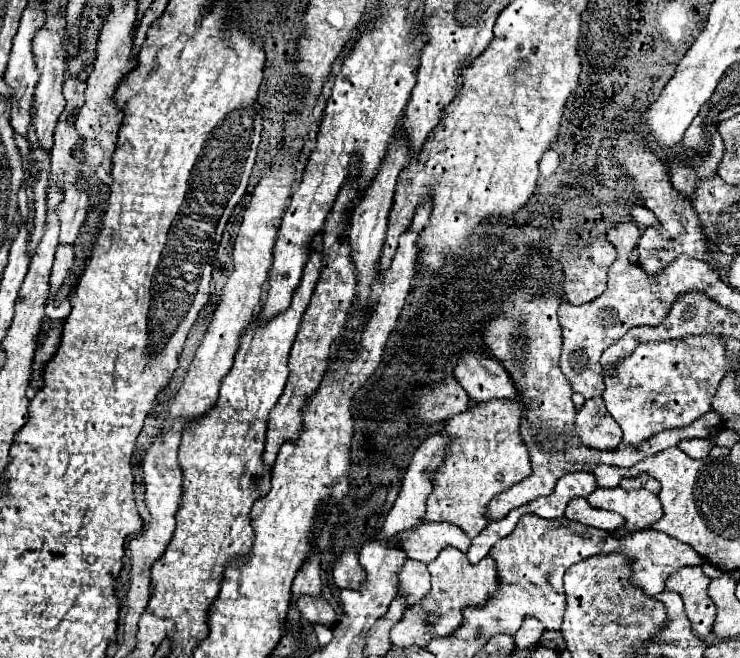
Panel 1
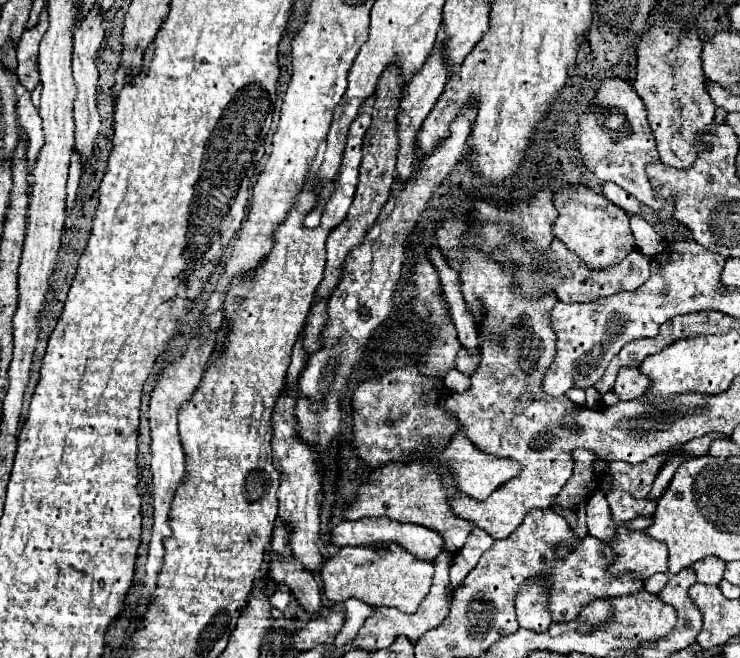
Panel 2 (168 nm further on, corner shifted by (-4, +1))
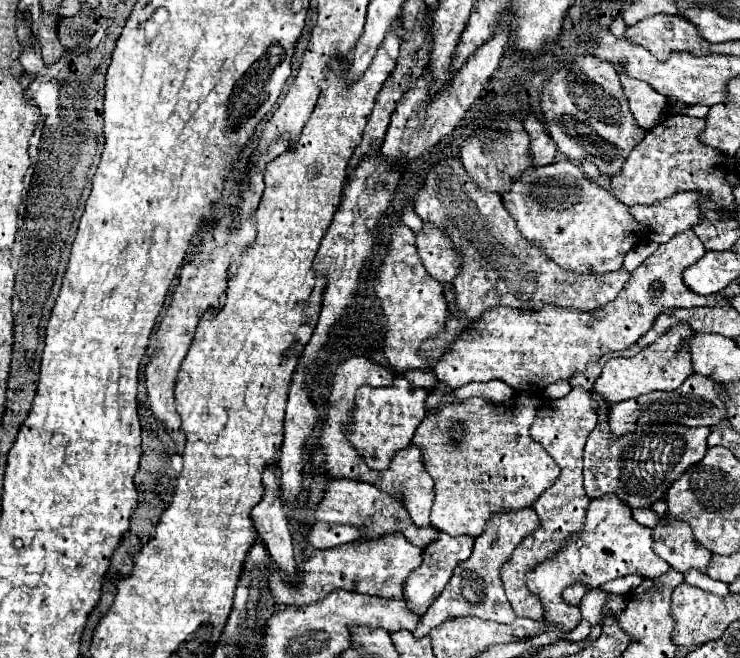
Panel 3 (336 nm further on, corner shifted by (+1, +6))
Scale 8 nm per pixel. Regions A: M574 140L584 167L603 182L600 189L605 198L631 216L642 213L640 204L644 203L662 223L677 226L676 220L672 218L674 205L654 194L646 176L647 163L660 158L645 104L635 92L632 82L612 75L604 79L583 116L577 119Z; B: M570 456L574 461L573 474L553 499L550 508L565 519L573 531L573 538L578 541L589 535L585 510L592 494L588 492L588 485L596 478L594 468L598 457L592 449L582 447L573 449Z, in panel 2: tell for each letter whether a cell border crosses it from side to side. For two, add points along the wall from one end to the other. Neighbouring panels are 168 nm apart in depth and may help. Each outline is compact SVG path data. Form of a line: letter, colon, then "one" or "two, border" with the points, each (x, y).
A: two, border (603, 182), (611, 181), (618, 184), (640, 203)
B: one

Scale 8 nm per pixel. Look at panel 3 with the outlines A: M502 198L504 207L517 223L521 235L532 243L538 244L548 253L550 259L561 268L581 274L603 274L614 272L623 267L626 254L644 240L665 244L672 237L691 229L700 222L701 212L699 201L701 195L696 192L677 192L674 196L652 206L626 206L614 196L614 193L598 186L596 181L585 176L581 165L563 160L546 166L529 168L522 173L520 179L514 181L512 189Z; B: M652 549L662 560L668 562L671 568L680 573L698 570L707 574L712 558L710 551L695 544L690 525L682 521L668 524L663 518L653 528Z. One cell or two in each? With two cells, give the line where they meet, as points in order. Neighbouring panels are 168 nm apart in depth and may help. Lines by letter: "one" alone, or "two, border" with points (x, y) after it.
A: two, border (629, 207), (628, 210), (639, 225), (645, 239)
B: one

